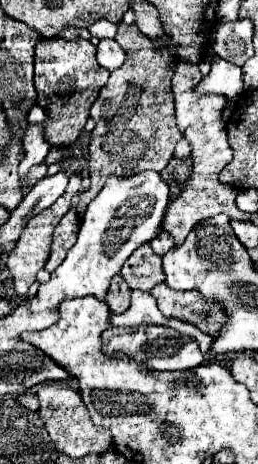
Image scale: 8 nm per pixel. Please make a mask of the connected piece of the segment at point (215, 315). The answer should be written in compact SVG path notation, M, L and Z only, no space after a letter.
M161 282L151 290L151 294L157 298L159 310L165 318L177 318L181 322L195 324L209 336L219 336L223 324L227 324L223 306L219 302L205 300L205 296L195 290L179 292Z

